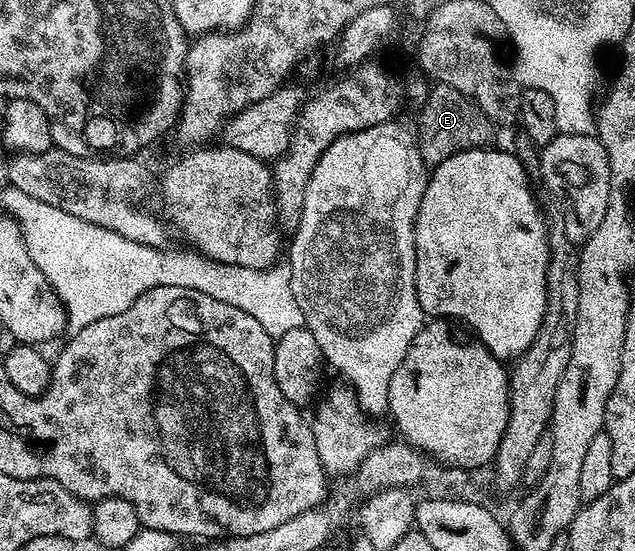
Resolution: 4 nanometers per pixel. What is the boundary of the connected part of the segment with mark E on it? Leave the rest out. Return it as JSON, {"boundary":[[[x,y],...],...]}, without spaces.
{"boundary":[[[436,83],[433,91],[424,99],[420,107],[420,120],[414,126],[416,146],[420,148],[420,156],[425,168],[435,169],[450,157],[463,151],[474,151],[489,146],[494,124],[488,120],[486,113],[467,99],[458,89],[450,89],[450,85]]]}

